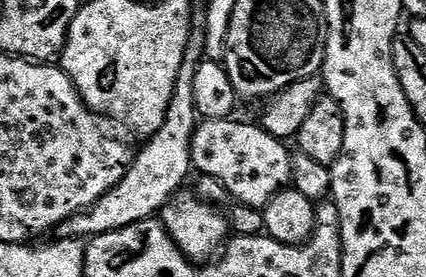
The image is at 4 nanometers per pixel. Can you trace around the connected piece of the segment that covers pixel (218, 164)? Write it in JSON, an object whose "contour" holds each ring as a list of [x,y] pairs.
{"contour":[[[209,118],[195,127],[191,145],[191,165],[196,171],[216,178],[237,201],[255,212],[277,196],[277,192],[288,189],[291,181],[291,155],[288,143],[274,138],[263,130],[262,125],[250,126],[247,122],[235,122],[225,118]]]}

